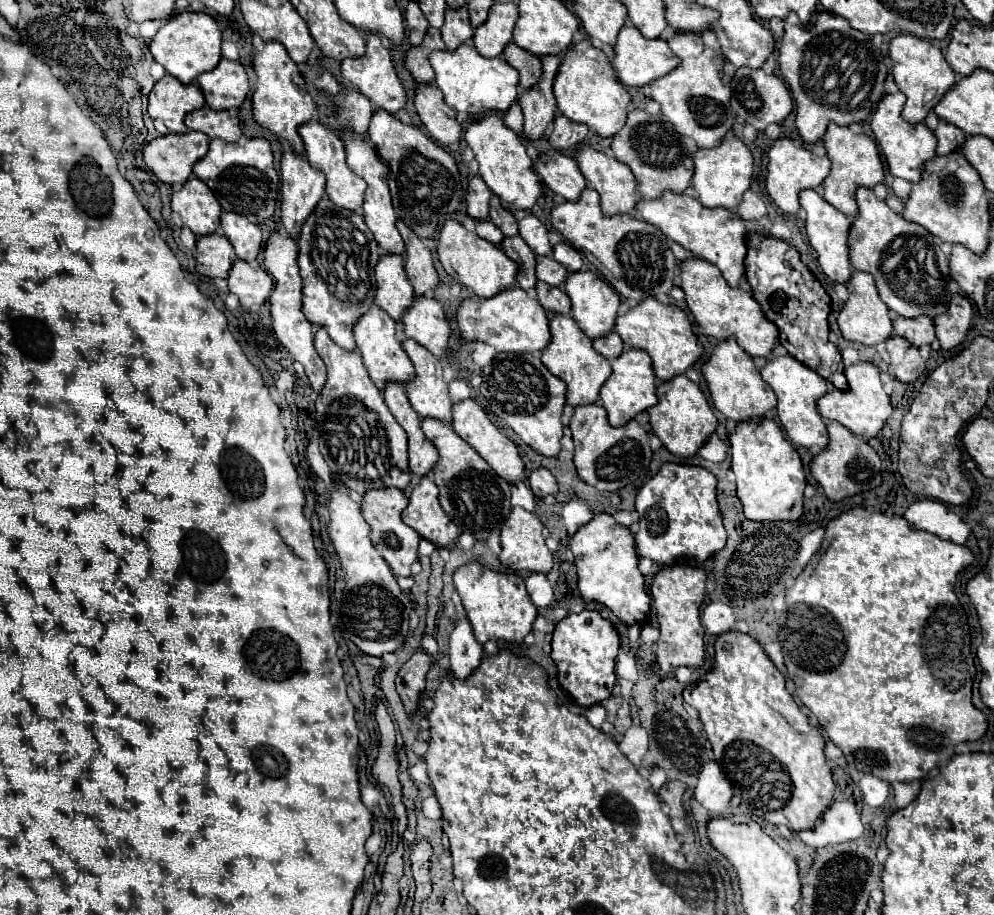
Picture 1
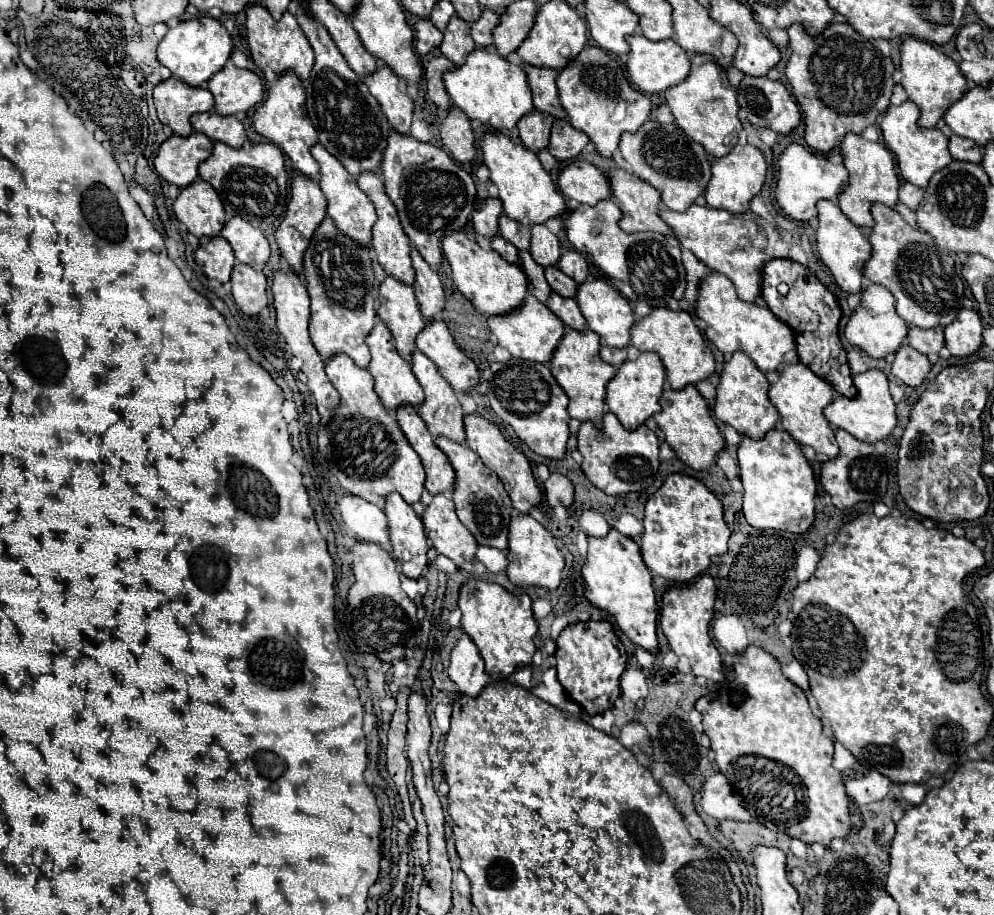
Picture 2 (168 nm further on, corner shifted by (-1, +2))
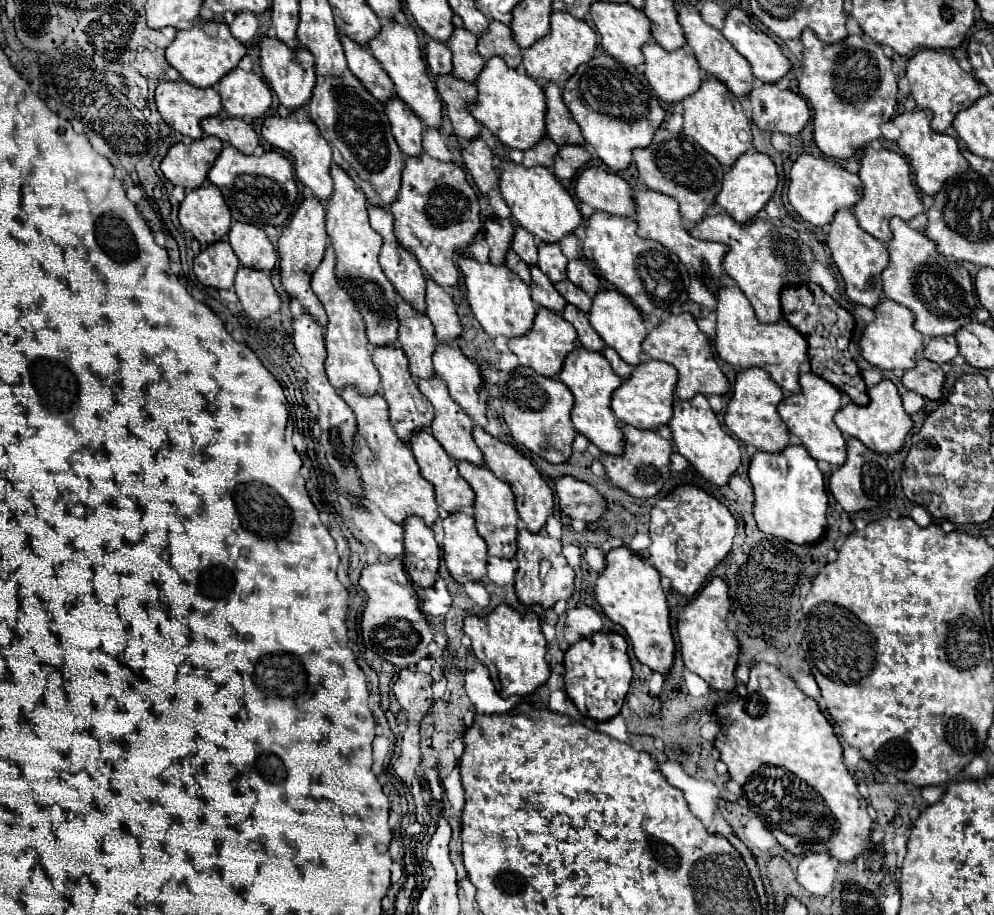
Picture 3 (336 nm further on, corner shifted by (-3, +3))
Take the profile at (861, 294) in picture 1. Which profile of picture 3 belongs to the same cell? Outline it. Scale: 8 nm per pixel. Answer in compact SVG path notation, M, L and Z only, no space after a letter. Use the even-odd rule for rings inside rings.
M887 297L877 303L875 319L865 325L863 335L859 339L861 355L879 369L911 369L915 365L917 355L923 351L923 335L913 329L913 313L905 309L903 305L897 305L895 301L889 301Z

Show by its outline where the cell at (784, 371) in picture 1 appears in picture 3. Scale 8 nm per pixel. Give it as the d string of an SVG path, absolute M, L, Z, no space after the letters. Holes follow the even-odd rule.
M801 373L799 385L801 385L801 391L787 395L777 407L783 423L789 427L793 435L801 439L803 447L811 453L813 459L827 461L835 467L843 465L845 463L845 439L833 421L833 415L841 409L841 393L833 385L829 385L825 379L817 377L815 373Z

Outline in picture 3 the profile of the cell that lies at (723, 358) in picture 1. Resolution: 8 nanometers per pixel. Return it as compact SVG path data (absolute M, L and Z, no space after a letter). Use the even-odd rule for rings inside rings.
M761 367L739 371L735 377L735 385L733 385L729 403L727 403L727 411L723 415L727 429L733 435L737 435L743 443L751 443L761 451L767 451L767 453L781 451L789 443L787 427L777 413L777 405L781 399L783 399L781 387L777 387L775 381L767 377L767 373Z

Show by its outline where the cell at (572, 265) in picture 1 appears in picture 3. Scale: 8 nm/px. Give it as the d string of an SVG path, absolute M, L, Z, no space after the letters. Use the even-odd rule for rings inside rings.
M581 259L569 261L569 265L567 265L567 277L569 277L569 281L573 281L577 287L581 287L589 295L593 295L593 293L599 291L599 279L597 279L597 275Z

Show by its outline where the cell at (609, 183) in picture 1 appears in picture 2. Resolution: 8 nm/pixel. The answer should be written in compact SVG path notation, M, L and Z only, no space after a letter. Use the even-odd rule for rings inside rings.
M613 170L607 174L611 182L613 200L619 204L623 218L619 226L629 232L659 232L673 234L673 230L661 220L661 194L641 178L625 172Z

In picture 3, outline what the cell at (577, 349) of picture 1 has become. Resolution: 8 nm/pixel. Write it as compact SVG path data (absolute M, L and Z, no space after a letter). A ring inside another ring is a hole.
M577 347L573 349L565 363L563 363L563 369L559 373L559 379L571 389L571 393L575 395L575 405L573 405L573 411L571 411L571 419L573 419L573 425L575 429L585 435L589 441L595 443L595 447L599 447L601 451L607 451L607 453L621 453L623 449L623 435L617 427L617 419L611 411L611 393L621 385L621 377L611 369L609 361L597 353L597 351L589 351L587 347Z

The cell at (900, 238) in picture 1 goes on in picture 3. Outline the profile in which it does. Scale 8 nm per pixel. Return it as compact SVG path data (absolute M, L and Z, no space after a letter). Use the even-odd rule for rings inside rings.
M893 217L889 225L893 237L887 241L889 263L881 273L883 295L911 309L915 315L915 329L925 337L953 335L959 327L973 321L975 287L967 269L945 261L945 257L937 253L935 241L925 233L911 229L903 219Z

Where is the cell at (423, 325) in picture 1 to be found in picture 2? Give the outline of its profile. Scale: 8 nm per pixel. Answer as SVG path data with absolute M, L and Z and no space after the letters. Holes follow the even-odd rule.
M429 322L417 336L417 350L437 366L439 374L457 394L467 394L479 384L475 362L461 352L445 322Z

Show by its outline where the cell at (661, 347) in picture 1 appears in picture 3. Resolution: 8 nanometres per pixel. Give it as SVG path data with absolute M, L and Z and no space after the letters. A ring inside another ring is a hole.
M689 313L681 315L671 315L669 319L661 321L643 341L643 351L651 355L653 359L661 359L669 365L673 365L679 373L677 385L675 385L675 395L679 399L691 399L695 393L703 395L723 395L729 391L729 381L721 373L719 365L713 359L711 343L707 335L703 335L695 323L695 319Z

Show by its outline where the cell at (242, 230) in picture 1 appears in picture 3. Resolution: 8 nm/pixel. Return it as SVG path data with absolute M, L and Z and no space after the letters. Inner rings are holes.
M233 223L229 243L245 267L271 271L277 265L277 253L263 229L247 223Z

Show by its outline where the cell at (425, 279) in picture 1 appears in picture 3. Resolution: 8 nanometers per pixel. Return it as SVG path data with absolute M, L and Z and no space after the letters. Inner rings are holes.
M425 277L425 283L427 283L427 295L425 295L427 311L425 313L435 327L435 337L439 343L451 343L461 333L461 323L455 311L455 303L441 285L433 283L433 279Z

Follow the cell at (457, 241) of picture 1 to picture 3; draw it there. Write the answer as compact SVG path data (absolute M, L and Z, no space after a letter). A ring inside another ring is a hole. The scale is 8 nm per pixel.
M459 253L457 265L465 279L467 301L471 305L471 311L491 339L495 339L497 335L515 337L531 329L537 305L531 299L529 287L517 277L517 273L513 273L505 263L503 265L493 265L491 261L479 263L477 259L465 253Z

